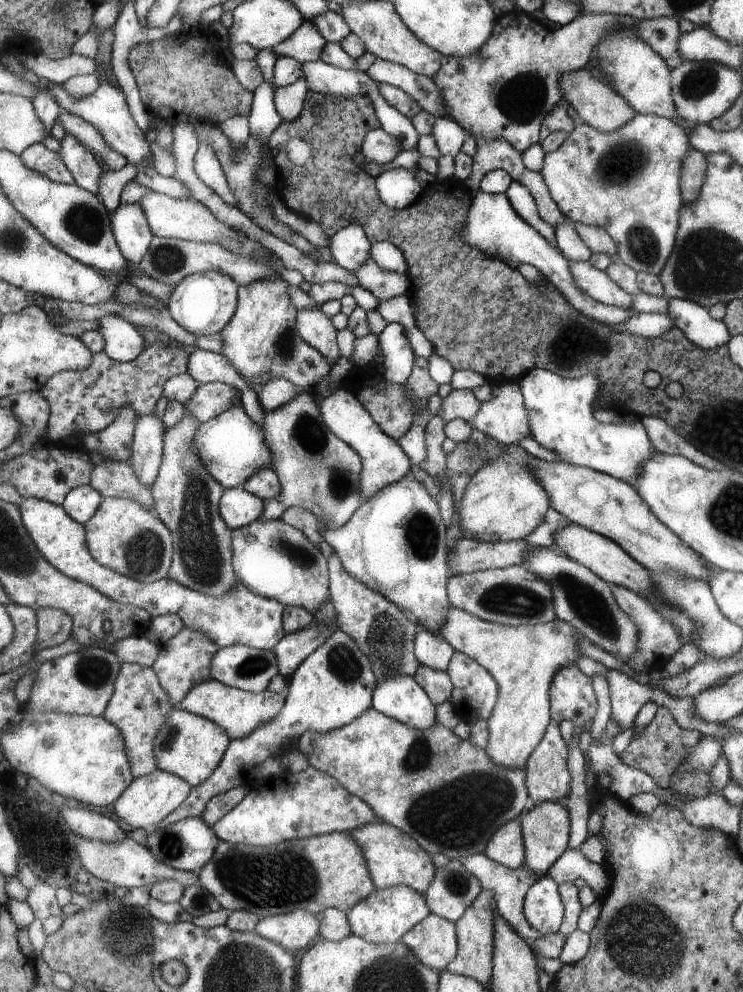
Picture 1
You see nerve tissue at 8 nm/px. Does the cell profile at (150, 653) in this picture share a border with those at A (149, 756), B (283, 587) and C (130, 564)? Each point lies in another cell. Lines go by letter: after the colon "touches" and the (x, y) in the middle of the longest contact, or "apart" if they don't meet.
A: touches (137, 663)
B: apart
C: apart

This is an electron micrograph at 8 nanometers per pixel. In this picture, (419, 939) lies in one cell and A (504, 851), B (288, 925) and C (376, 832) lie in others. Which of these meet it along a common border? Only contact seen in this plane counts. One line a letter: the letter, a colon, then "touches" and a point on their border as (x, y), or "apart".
A: apart
B: apart
C: apart

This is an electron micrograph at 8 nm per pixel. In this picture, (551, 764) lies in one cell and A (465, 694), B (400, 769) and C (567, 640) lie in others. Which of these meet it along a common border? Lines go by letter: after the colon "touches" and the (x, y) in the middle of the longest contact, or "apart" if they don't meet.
A: apart
B: touches (526, 788)
C: touches (537, 744)

